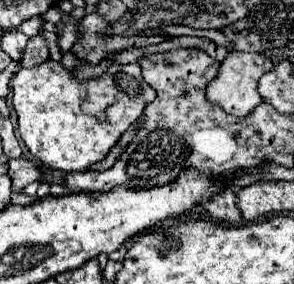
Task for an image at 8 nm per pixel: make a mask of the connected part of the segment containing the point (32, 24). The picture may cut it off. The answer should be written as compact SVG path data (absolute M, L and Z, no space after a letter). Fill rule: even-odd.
M34 16L21 23L18 30L23 32L29 38L37 35L41 29L43 29L43 20L40 16Z

